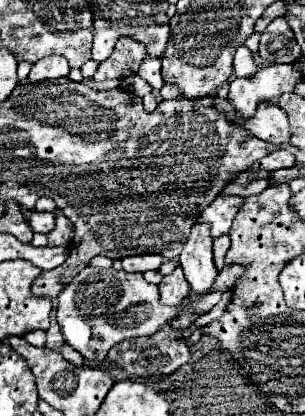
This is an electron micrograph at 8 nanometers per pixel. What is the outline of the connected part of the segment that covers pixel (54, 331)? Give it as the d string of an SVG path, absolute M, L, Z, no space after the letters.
M53 307L53 313L51 313L51 327L47 329L47 347L53 349L53 351L59 351L59 347L63 345L63 335L61 335L61 327L59 323L55 321L55 307Z

